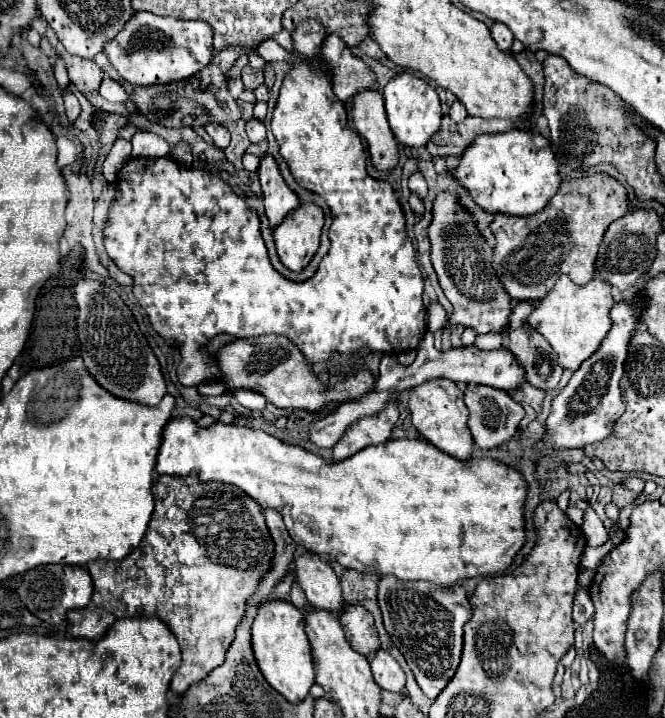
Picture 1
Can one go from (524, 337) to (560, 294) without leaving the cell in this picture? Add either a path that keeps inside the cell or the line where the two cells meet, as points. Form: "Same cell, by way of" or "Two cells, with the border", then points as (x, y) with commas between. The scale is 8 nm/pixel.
Two cells, with the border (537, 302), (537, 309), (526, 318), (527, 325), (535, 328), (535, 331), (542, 334), (550, 343), (554, 352), (558, 354), (559, 363), (563, 369)

